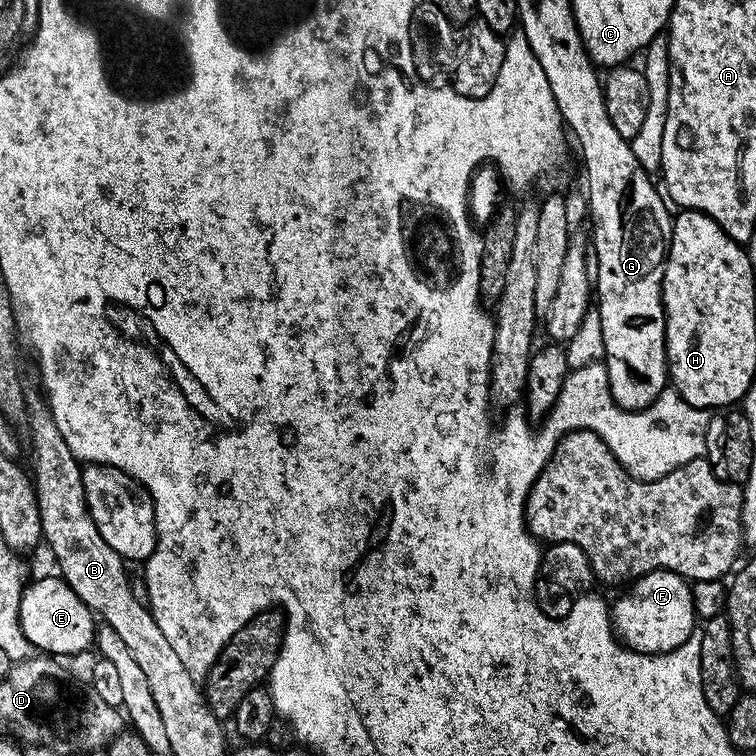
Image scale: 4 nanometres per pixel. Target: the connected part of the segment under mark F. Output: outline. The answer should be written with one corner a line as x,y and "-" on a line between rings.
655,568
645,576
637,576
624,590
616,605
611,605
610,615
612,627
625,648
653,654
673,652
697,631
698,617
692,604
692,584
678,573

